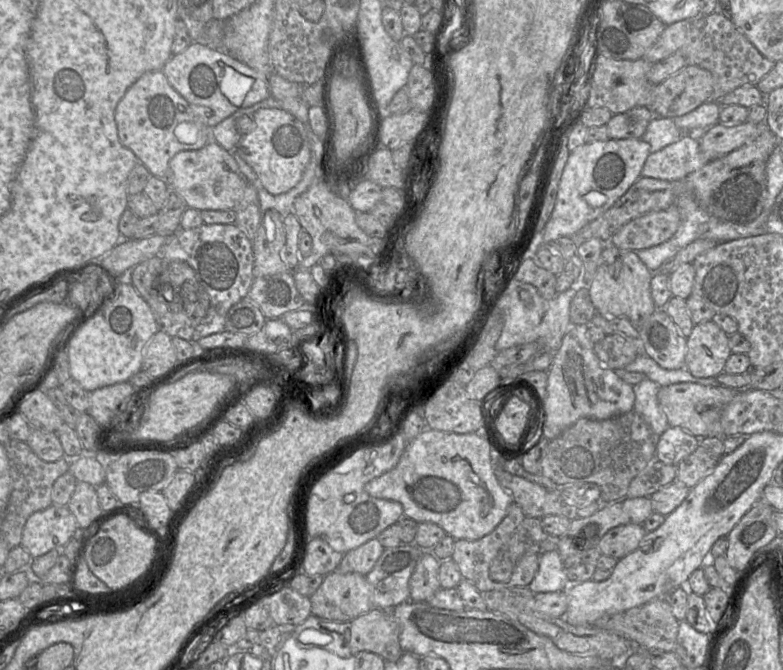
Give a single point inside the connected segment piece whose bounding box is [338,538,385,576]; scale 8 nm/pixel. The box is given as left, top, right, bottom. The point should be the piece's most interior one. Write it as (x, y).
(362, 559)

